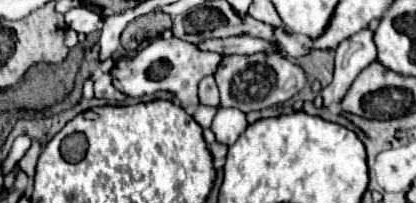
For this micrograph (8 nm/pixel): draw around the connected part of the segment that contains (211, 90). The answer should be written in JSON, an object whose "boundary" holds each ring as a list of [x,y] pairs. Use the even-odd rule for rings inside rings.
{"boundary":[[[208,75],[206,79],[202,79],[198,95],[200,95],[200,103],[202,105],[216,107],[220,103],[220,99],[218,99],[218,87],[216,87],[216,81],[214,81],[212,75]]]}

